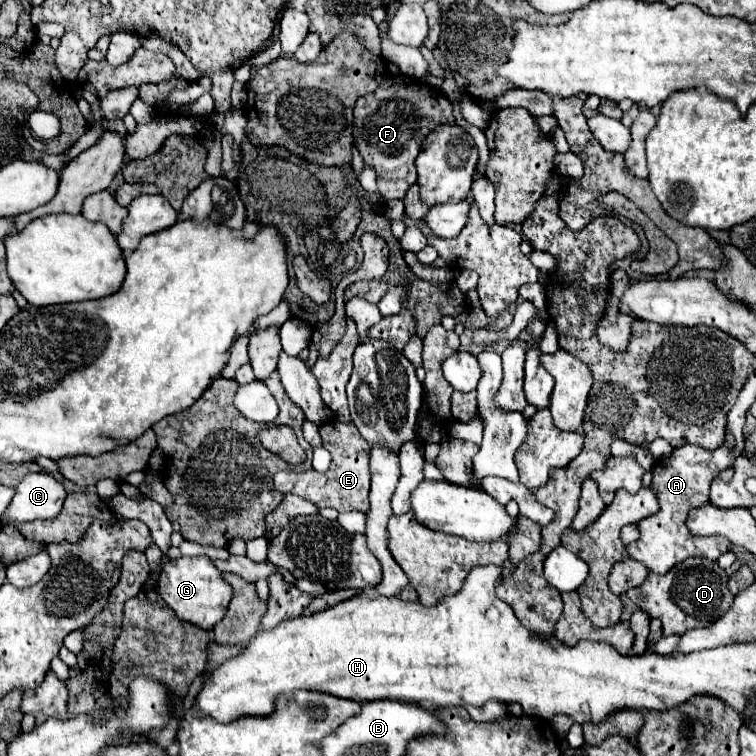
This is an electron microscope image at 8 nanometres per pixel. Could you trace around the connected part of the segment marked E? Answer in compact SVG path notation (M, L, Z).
M336 419L320 425L320 435L322 435L322 445L332 455L330 469L326 473L318 473L314 469L280 471L274 477L274 487L282 493L294 493L294 495L304 497L308 501L314 501L314 505L318 505L318 507L332 507L338 513L366 511L370 507L370 503L368 503L370 445L366 443L366 439L362 439L360 431L352 423L338 423Z

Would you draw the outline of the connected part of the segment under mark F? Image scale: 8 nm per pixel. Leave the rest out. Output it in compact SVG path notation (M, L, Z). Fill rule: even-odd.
M392 75L386 77L380 87L370 93L364 95L356 101L354 107L354 145L358 147L364 163L372 165L378 173L378 189L382 193L384 199L402 199L408 191L410 185L416 183L416 167L414 167L414 159L422 149L422 141L426 139L426 135L436 127L436 125L454 125L454 117L452 117L452 105L446 99L446 95L436 89L426 85L420 79L408 77L408 75Z

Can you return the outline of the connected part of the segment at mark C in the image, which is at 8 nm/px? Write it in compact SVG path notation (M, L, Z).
M30 473L16 489L12 503L4 513L10 523L56 517L66 499L64 485L48 473Z

